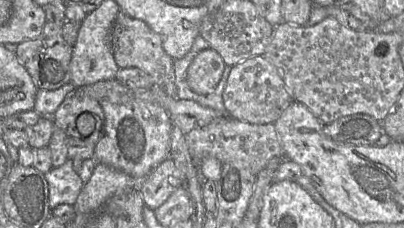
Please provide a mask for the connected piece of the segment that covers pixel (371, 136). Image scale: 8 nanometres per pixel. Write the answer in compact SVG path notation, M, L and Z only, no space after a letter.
M352 114L323 126L324 134L342 144L374 145L385 134L380 121L366 114Z

